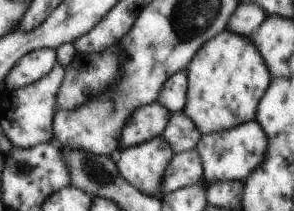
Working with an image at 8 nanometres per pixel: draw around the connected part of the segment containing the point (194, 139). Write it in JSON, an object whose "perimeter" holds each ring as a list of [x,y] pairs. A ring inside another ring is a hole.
{"perimeter":[[[182,111],[170,116],[161,136],[172,148],[173,153],[182,153],[196,149],[201,133],[196,124]]]}

